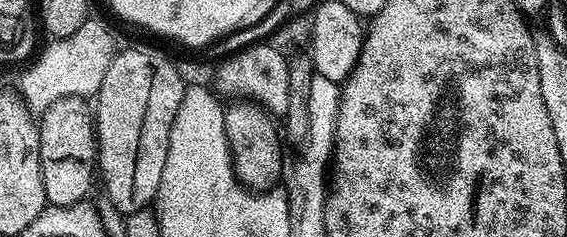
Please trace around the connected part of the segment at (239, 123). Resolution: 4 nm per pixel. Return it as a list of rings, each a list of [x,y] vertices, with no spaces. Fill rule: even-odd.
[[[235,99],[231,105],[225,107],[224,113],[224,132],[227,135],[230,151],[233,155],[234,171],[237,178],[248,188],[252,190],[266,190],[272,186],[271,183],[276,178],[280,178],[283,171],[281,167],[281,147],[283,148],[279,129],[274,125],[276,123],[272,115],[255,100]]]

